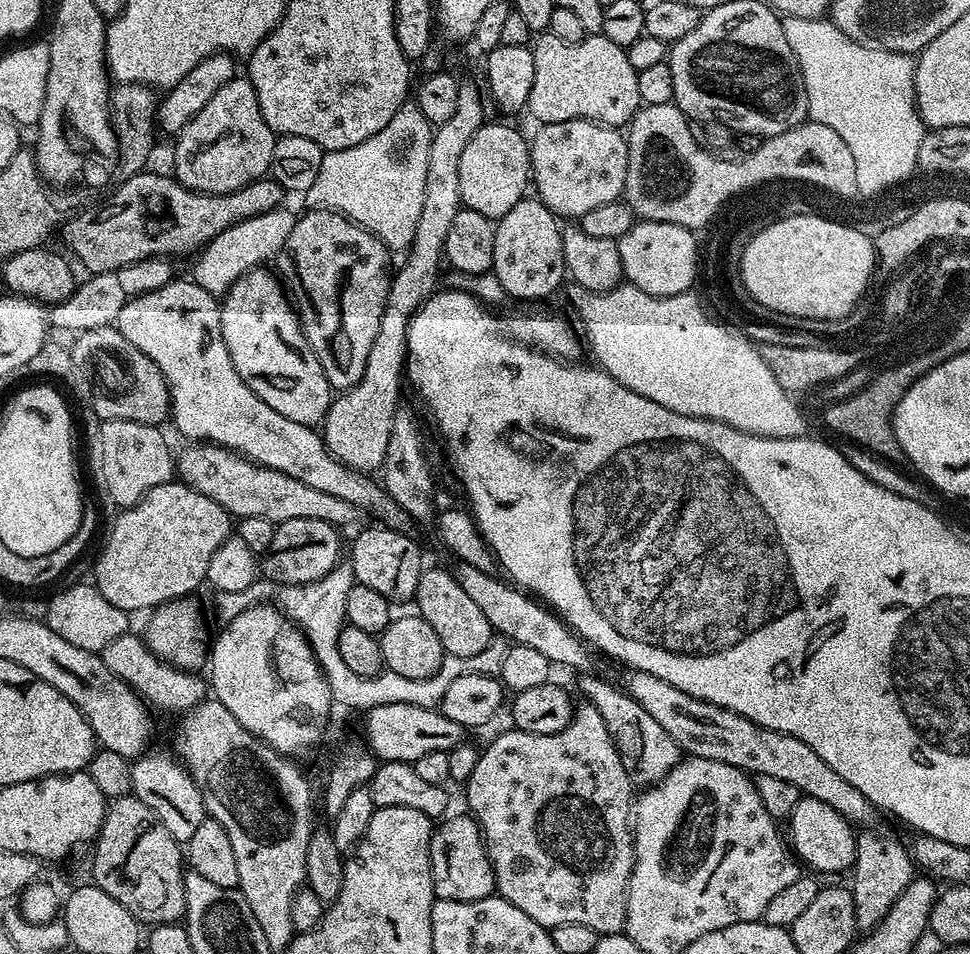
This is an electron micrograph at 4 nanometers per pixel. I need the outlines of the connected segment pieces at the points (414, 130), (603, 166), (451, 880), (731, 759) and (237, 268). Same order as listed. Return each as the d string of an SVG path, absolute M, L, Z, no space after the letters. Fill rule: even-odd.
M405 101L398 113L373 137L357 146L347 147L346 150L325 152L313 185L302 194L302 200L306 204L304 206L310 210L330 209L332 212L340 212L374 233L391 251L405 251L413 242L419 215L422 214L433 131L433 125L422 114L415 101Z
M567 120L553 124L540 124L536 137L530 140L532 157L531 183L535 195L557 218L579 218L606 202L620 200L624 194L626 170L628 169L628 141L623 131L595 120Z
M449 815L443 821L445 824L433 831L428 847L432 886L435 895L442 900L481 900L496 892L496 879L488 860L488 851L484 849L484 837L480 835L475 819L471 815L463 815Z
M635 670L625 673L623 690L634 698L634 702L638 702L638 706L642 706L642 710L658 721L658 726L662 726L662 730L666 730L666 734L670 734L670 738L674 738L676 745L688 756L726 762L756 776L782 778L782 782L790 782L790 786L797 788L805 797L822 801L849 822L868 820L874 813L874 805L826 762L822 762L822 758L818 758L818 754L814 754L806 742L785 732L758 726L717 704L694 698L670 686L668 682L654 678L652 674Z
M288 206L270 210L266 214L258 214L254 218L246 218L215 236L212 241L199 249L195 257L196 265L190 272L191 279L196 281L202 290L211 296L220 298L236 285L247 272L275 261L286 246L286 238L290 238L290 230L294 230L297 213L291 212Z

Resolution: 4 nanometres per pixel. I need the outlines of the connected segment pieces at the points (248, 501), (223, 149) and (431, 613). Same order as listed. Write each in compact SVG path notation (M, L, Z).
M193 443L181 456L179 453L175 457L174 468L183 483L189 484L198 494L206 494L206 498L214 498L218 506L236 518L270 518L274 525L290 518L318 518L322 522L343 526L358 516L358 509L350 502L342 502L342 498L334 498L334 494L314 490L314 486L306 486L298 482L298 478L290 478L290 474L270 470L217 444Z
M237 78L226 82L198 114L194 114L191 122L175 137L176 153L172 156L172 164L176 180L191 192L205 192L211 196L230 194L252 180L261 179L271 169L277 133L266 126L266 118L262 118L262 110L258 106L258 94L254 86L246 78Z
M425 567L420 573L418 590L414 597L415 611L438 634L438 642L442 642L445 653L458 658L470 658L474 654L482 654L494 635L490 622L478 610L478 605L466 595L466 590L458 586L451 571L443 572L440 568Z

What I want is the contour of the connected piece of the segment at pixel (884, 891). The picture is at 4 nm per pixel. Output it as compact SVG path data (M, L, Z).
M860 832L856 838L856 862L850 869L850 889L854 902L856 926L867 934L886 918L890 906L914 879L914 863L909 849L898 844L888 832Z

